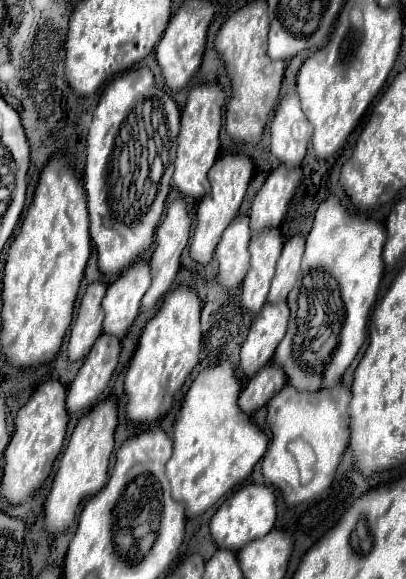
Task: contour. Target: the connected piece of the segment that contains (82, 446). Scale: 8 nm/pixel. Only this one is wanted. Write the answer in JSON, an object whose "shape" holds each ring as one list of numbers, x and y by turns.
{"shape":[[112,397,98,403,90,413,82,415,70,435,70,441,66,445,66,451,58,463,58,473,54,477,52,489,46,499,46,531,62,533,76,515,78,505,96,495,108,479,108,459,114,449,114,429,118,425,118,407]]}

